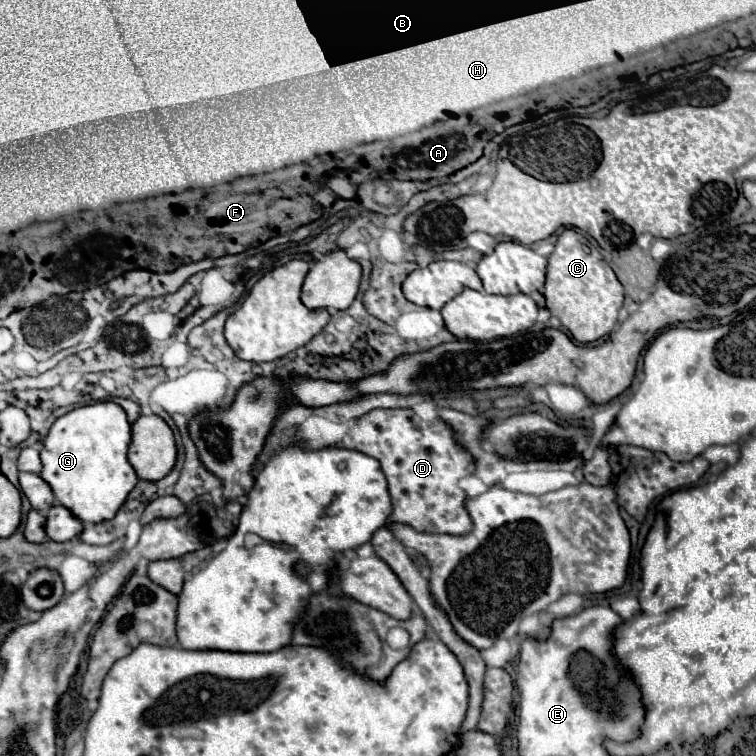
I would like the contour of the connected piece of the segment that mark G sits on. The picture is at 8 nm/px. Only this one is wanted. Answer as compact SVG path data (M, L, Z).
M96 402L74 408L52 424L40 452L40 476L50 484L56 500L82 522L110 520L138 482L126 458L130 440L130 422L120 404Z

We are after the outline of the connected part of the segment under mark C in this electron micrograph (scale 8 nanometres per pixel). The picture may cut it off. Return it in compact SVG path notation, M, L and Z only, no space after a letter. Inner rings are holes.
M566 228L556 240L556 250L548 258L542 294L552 316L556 316L564 328L570 330L574 340L582 344L610 334L624 304L624 288L618 282L614 270L604 262L598 250L586 246L586 238L574 228Z

